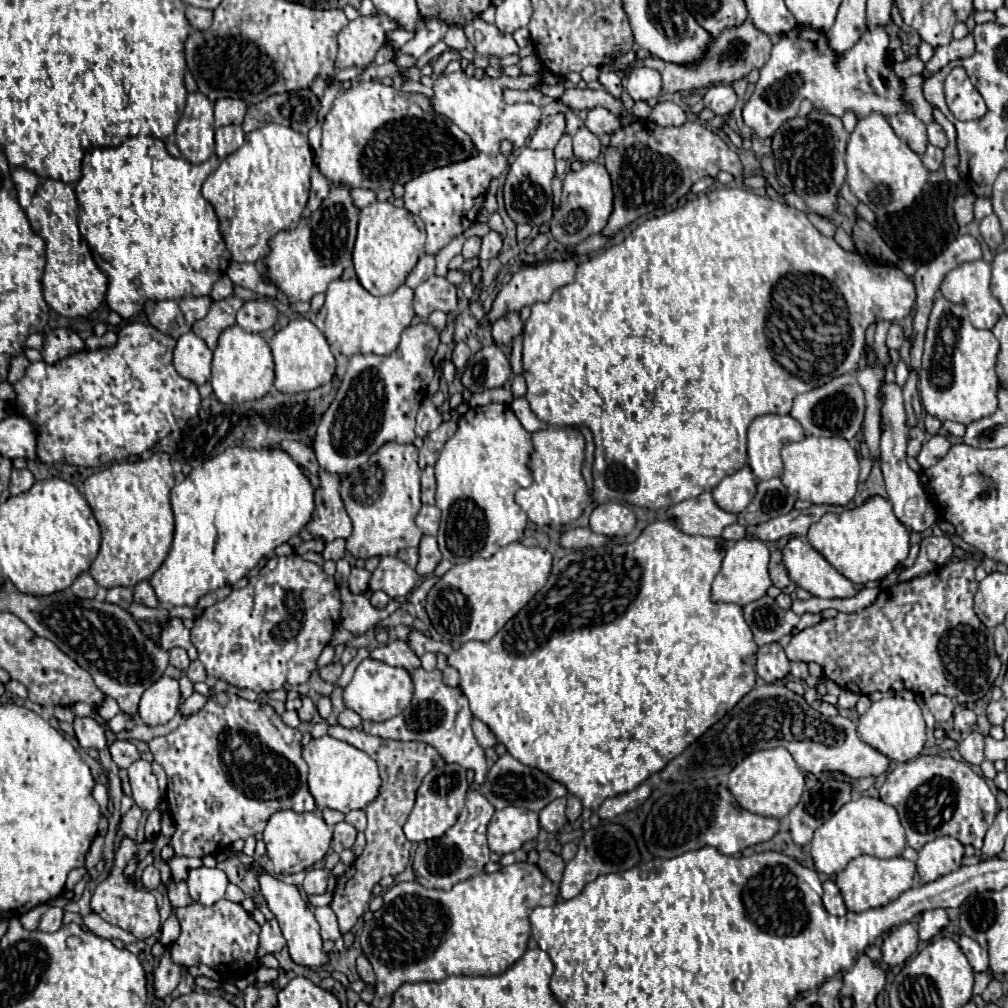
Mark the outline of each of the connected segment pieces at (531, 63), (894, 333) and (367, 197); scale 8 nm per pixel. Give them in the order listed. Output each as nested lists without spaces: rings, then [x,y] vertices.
[[[533,54],[533,56],[521,58],[521,64],[519,66],[521,66],[521,72],[523,74],[533,74],[542,67],[542,64],[538,57]]]
[[[893,322],[891,328],[889,328],[889,332],[887,332],[887,348],[889,350],[899,350],[901,344],[903,344],[903,340],[905,340],[903,330]]]
[[[353,190],[351,192],[351,198],[353,198],[353,204],[359,208],[359,210],[363,210],[365,206],[369,206],[373,200],[375,200],[375,192],[369,192],[369,190]]]

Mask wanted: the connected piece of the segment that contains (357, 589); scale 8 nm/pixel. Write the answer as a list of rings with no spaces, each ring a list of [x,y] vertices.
[[[353,568],[349,574],[349,590],[353,594],[363,594],[369,588],[369,572],[365,568]]]

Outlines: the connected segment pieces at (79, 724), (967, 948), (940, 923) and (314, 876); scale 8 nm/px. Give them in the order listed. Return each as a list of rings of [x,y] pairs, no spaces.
[[[75,716],[73,730],[75,730],[75,738],[81,744],[81,748],[101,750],[101,748],[107,746],[105,732],[93,718],[79,718],[79,716]]]
[[[961,934],[961,940],[959,940],[959,946],[961,950],[965,952],[969,964],[973,966],[975,972],[985,972],[989,968],[989,958],[987,958],[987,950],[983,946],[977,944],[977,940]]]
[[[943,908],[937,910],[927,910],[921,914],[917,926],[919,926],[919,938],[921,940],[931,940],[933,936],[937,936],[945,926],[949,924],[947,912]]]
[[[311,868],[303,882],[305,892],[307,894],[323,894],[327,890],[327,876],[329,876],[329,872],[325,868]]]

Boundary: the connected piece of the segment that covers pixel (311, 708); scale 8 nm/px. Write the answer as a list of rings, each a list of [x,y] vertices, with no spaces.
[[[303,696],[303,706],[301,706],[301,710],[299,710],[299,718],[301,718],[303,722],[309,722],[315,712],[317,712],[317,708],[315,708],[315,704],[311,702],[311,698]]]

